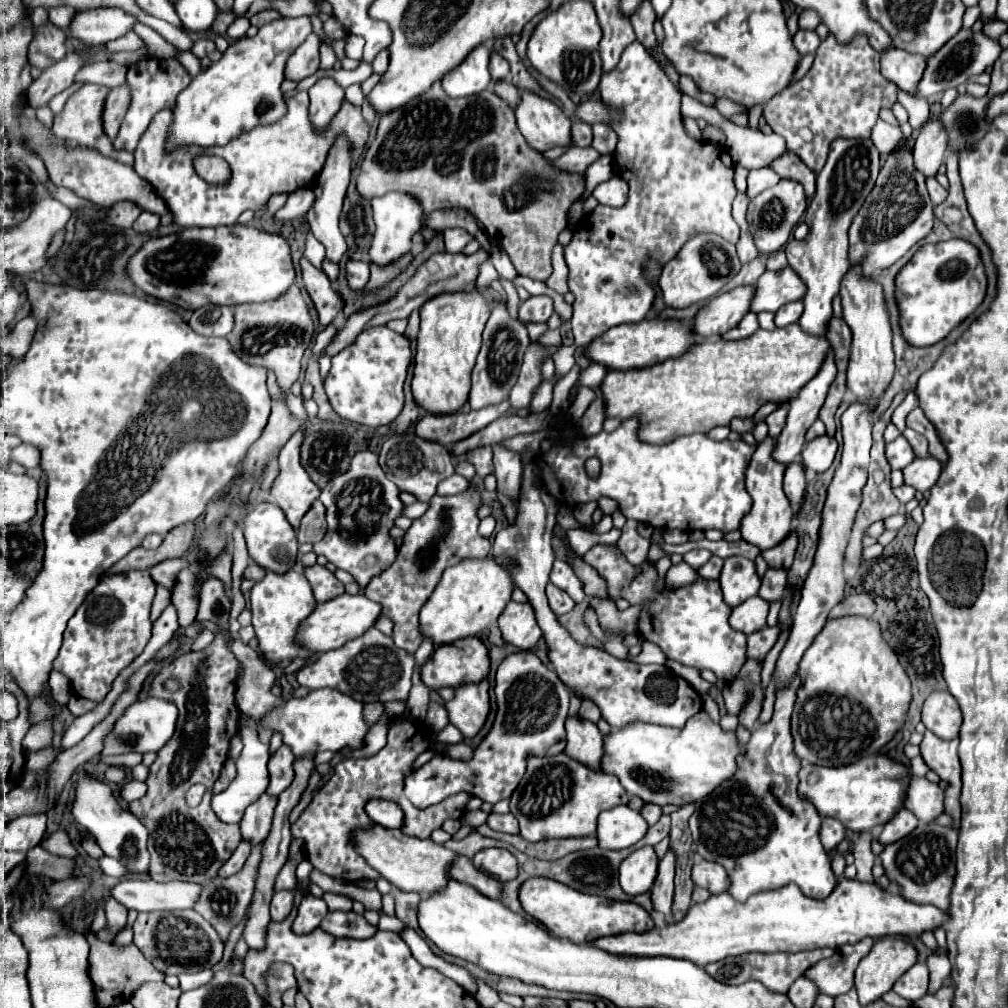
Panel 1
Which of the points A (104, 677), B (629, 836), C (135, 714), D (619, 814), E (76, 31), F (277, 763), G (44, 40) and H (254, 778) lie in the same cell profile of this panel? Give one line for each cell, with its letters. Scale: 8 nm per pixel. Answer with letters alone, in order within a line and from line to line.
A
B D
C
E
F
G
H

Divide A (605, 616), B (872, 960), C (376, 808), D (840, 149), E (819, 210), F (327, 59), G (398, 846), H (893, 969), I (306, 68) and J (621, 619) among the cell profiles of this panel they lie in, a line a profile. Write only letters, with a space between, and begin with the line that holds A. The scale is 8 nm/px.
A J
B H
C
D E
F
G
I

